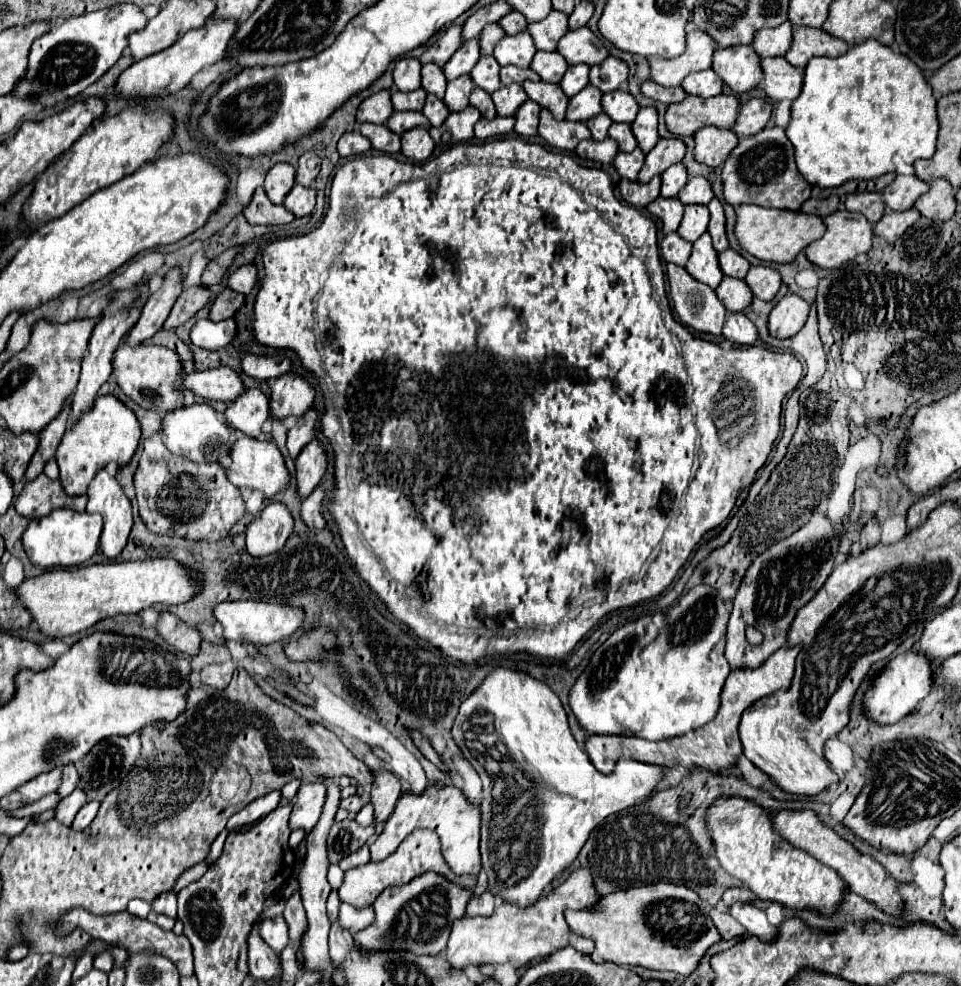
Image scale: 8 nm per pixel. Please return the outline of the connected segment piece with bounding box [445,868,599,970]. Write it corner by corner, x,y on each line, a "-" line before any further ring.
575,870
571,876
553,888
549,896
541,896
535,904
527,908
519,908
515,904
503,902
491,916
463,916
461,920
453,922
449,944
445,950
445,958
455,968
463,966
479,966
479,964
511,964
515,968
521,968
525,964
531,964
535,960
545,960
557,950
565,946
573,946
581,954
593,954
595,944
589,938
577,936
565,922
565,908
573,910
585,910
591,908
595,902
599,902
599,894
595,894
595,886
591,882
589,870

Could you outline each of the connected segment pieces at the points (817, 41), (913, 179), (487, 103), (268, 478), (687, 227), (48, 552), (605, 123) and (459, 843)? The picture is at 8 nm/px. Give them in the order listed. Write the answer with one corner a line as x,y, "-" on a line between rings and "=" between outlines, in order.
793,28
793,42
785,54
785,60
795,68
805,68
809,58
813,56
841,56
849,50
847,42
827,36
827,32
819,28
=
897,176
885,190
883,202
893,212
903,212
913,206
913,202
929,190
929,184
921,182
917,176
=
475,88
471,92
471,98
469,98
469,104
475,106
483,118
495,118
497,112
495,112
495,106
493,106
493,100
491,100
491,94
487,94
485,90
481,88
=
243,434
233,444
229,456
231,456
231,466
225,468
225,474
227,474
229,482
237,488
259,490
267,498
271,498
289,484
289,472
285,468
283,456
281,456
281,452
277,450
277,446
273,442
261,442
257,438
251,438
251,436
=
687,206
677,232
683,234
683,238
687,238
687,242
695,242
707,230
707,222
709,222
707,206
=
69,508
53,510
51,514
31,520
25,534
23,534
23,546
31,560
31,564
39,568
69,568
79,566
87,562
99,548
99,536
103,528
101,514
89,514
89,512
75,512
=
603,112
587,122
587,128
591,130
593,140
605,140
609,126
611,126
611,118
607,118
607,114
603,114
=
429,786
421,796
403,796
395,808
395,814
389,818
383,834
371,844
371,860
383,860
397,850
397,846
415,830
427,828
437,832
441,840
441,850
447,866
455,874
479,874
481,856
479,856
479,808
469,804
469,800
461,794
461,790
453,786
445,786
437,790
437,786

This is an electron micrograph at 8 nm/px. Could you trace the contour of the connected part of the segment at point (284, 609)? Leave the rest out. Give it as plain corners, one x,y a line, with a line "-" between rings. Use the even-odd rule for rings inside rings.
239,600
239,602
223,602
215,606
213,618
217,624
221,624
225,640
241,640
245,644
271,644
289,638
299,630
299,626
303,624
303,610
283,604

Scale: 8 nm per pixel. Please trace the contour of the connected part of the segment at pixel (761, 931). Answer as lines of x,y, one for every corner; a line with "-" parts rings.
733,904
729,908
729,914
739,920
747,932
755,938
759,938
761,942
773,942
779,936
779,928
769,924
767,916
763,910
751,906
751,904

